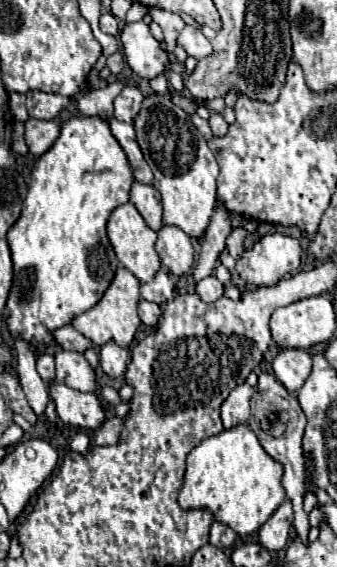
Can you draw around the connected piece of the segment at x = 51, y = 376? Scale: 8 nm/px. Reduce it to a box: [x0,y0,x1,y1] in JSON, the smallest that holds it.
[36,355,55,384]

